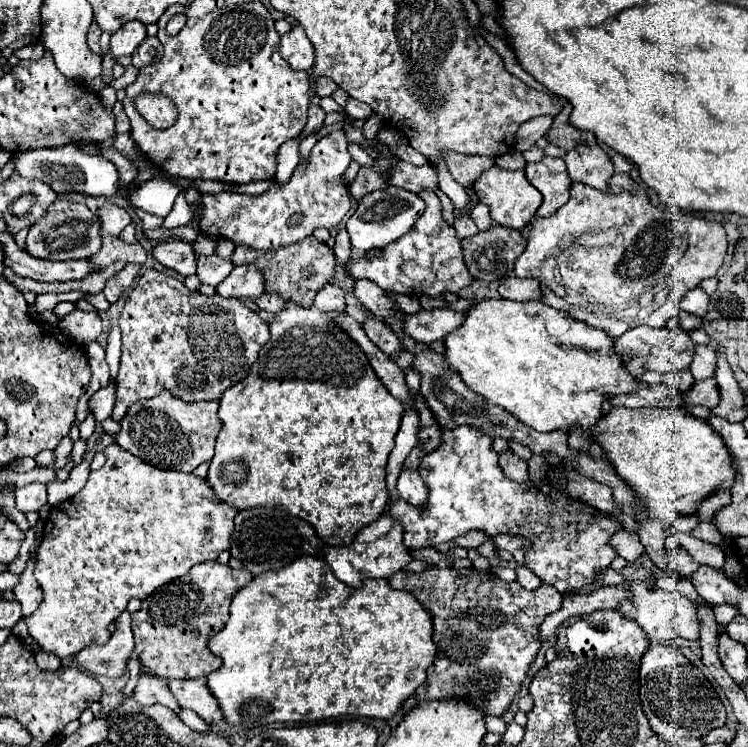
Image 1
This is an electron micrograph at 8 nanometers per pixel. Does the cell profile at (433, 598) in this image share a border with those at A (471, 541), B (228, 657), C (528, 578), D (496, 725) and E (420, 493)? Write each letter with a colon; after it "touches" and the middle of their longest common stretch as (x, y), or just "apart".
A: apart
B: touches (432, 634)
C: touches (526, 587)
D: touches (493, 715)
E: apart

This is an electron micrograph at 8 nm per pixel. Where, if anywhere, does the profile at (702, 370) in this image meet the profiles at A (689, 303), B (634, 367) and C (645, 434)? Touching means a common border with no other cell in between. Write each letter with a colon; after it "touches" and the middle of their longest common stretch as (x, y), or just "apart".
A: apart
B: touches (692, 357)
C: apart

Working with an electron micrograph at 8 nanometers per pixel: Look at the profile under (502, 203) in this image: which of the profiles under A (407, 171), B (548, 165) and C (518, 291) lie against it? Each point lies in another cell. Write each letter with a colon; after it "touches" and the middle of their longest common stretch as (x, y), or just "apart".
A: apart
B: touches (537, 189)
C: apart

